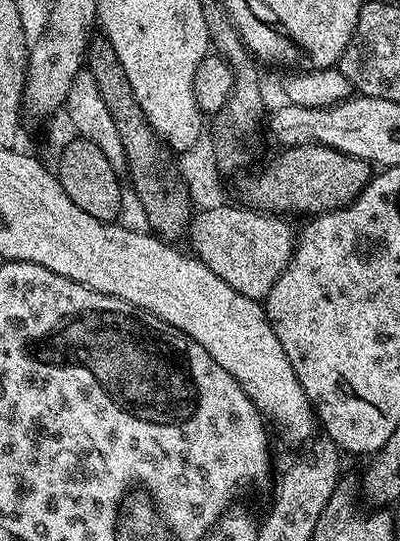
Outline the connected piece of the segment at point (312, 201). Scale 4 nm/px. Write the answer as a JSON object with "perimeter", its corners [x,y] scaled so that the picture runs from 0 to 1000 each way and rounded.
{"perimeter":[[[800,266],[733,268],[703,277],[650,320],[598,314],[585,349],[618,384],[710,397],[793,397],[875,379],[905,357],[930,325],[923,299],[860,287]]]}

